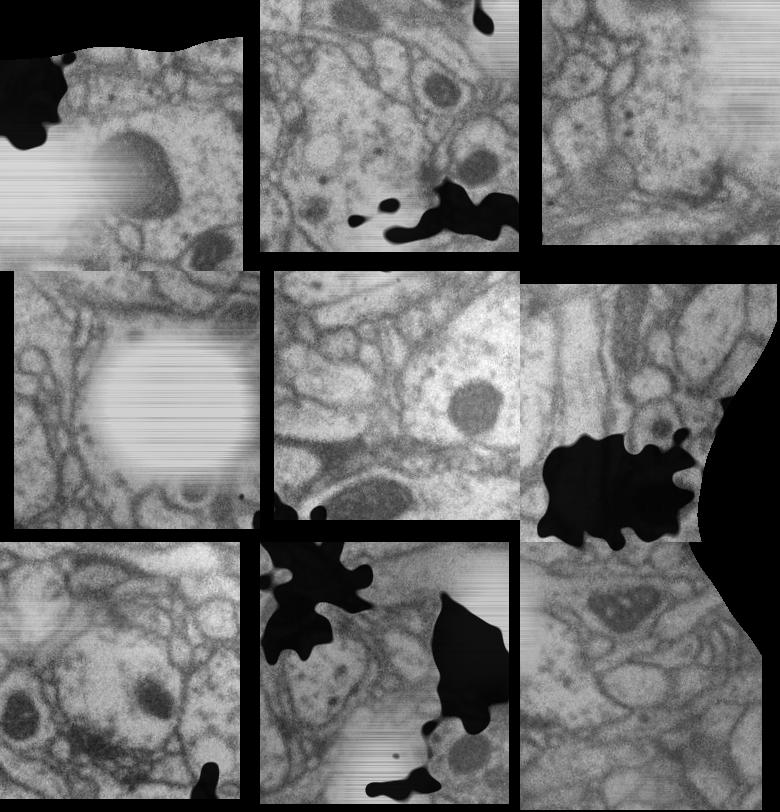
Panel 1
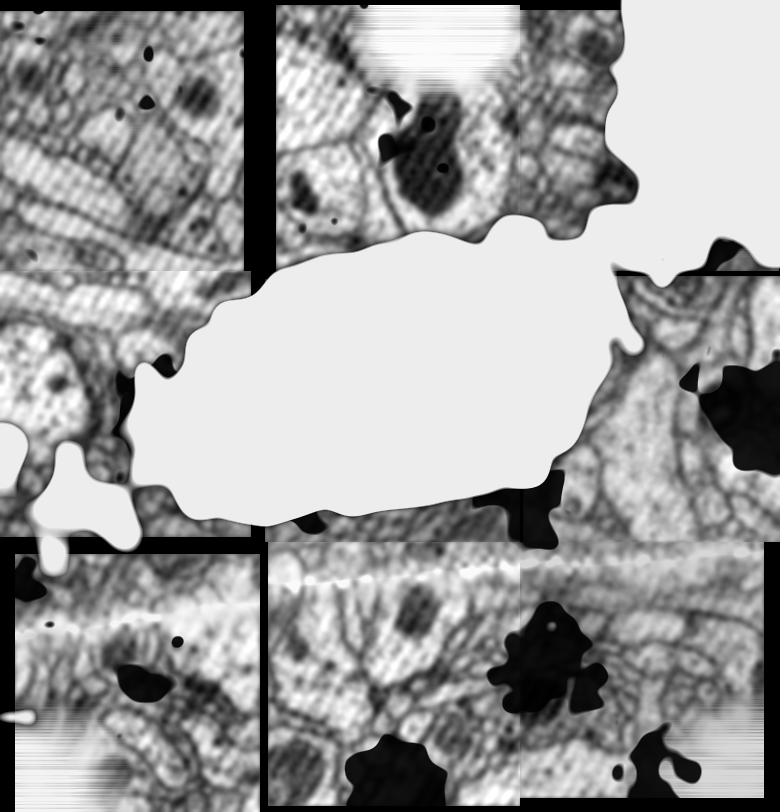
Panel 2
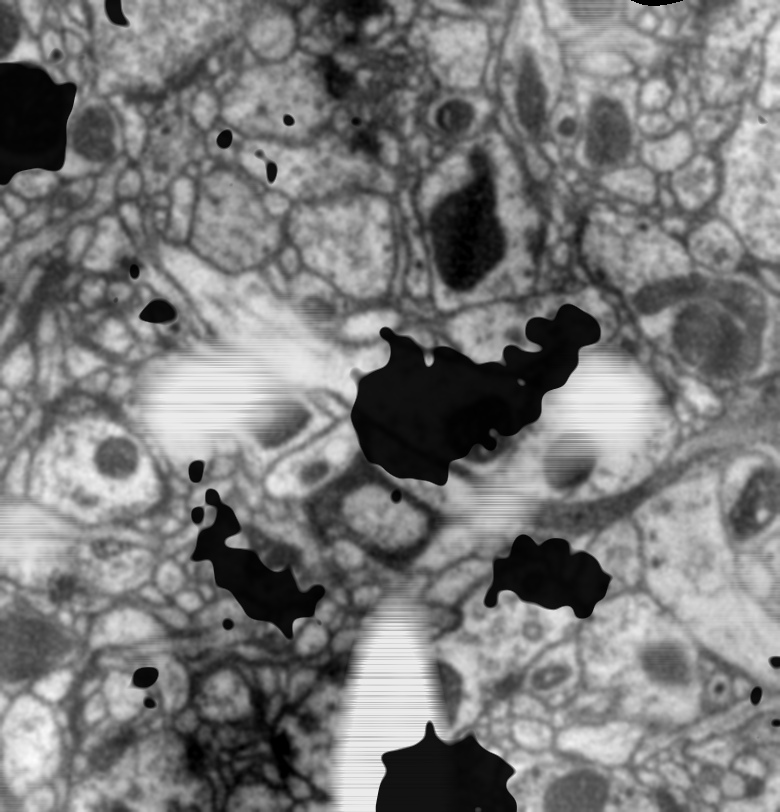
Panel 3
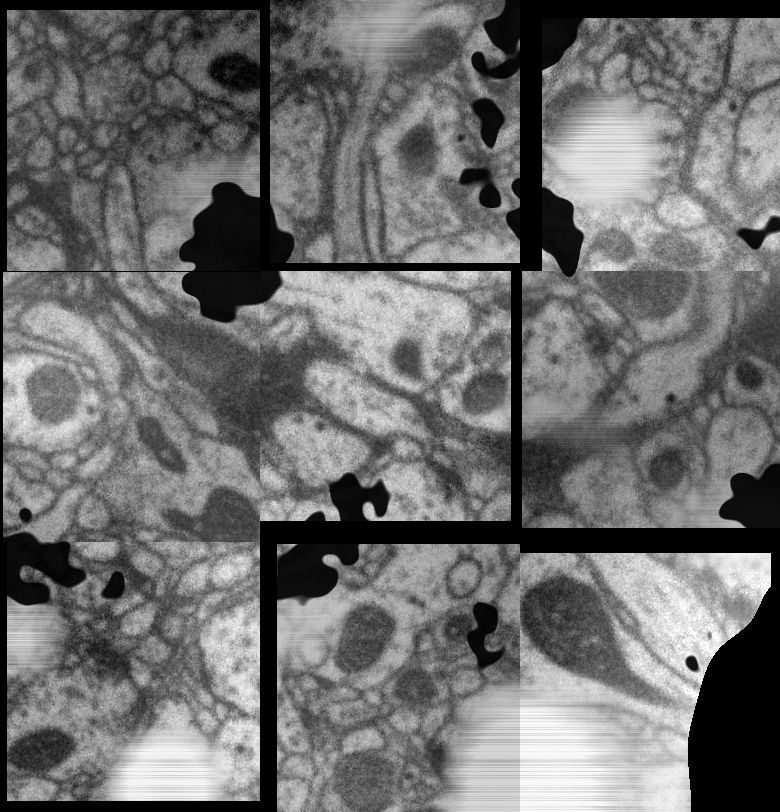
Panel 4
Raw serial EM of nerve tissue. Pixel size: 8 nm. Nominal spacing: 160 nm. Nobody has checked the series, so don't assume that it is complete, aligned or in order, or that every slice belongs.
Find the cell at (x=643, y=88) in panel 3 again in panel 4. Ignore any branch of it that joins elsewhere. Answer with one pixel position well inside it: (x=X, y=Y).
(x=613, y=78)

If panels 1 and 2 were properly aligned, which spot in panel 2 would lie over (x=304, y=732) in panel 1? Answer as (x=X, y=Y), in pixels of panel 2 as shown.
(x=383, y=673)

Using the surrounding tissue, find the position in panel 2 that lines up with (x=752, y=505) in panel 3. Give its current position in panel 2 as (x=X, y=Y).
(x=707, y=430)

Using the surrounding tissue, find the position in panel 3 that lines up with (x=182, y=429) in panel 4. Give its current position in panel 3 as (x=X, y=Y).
(x=256, y=496)

